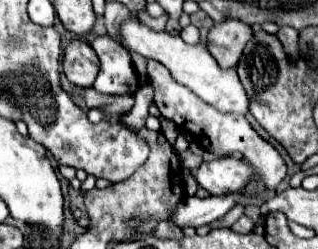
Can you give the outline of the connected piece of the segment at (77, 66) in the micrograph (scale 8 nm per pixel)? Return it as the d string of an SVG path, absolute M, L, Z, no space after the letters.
M74 39L68 43L66 51L64 51L64 59L62 59L62 67L64 67L64 75L68 77L70 83L78 85L78 87L92 87L98 69L100 69L100 61L98 55L94 53L94 49L80 39Z

